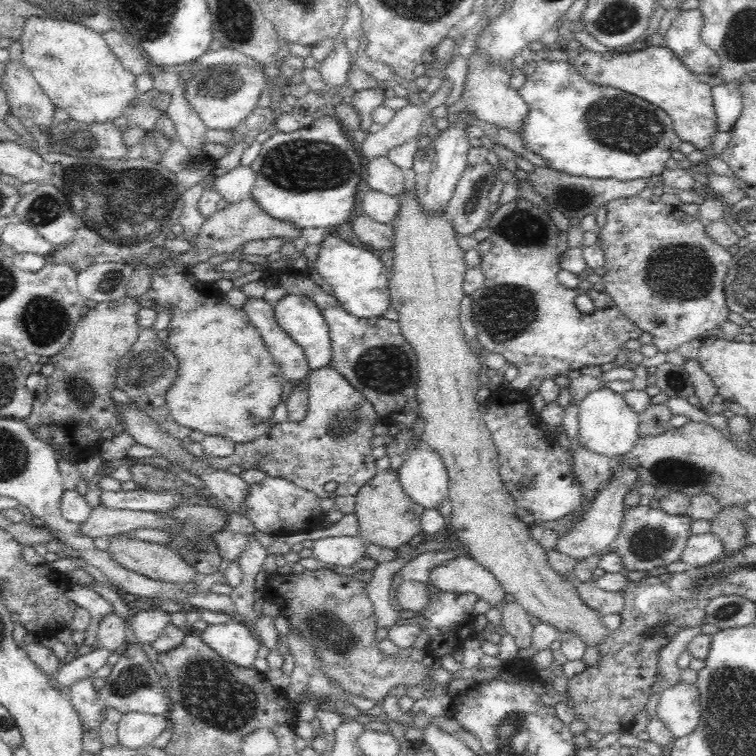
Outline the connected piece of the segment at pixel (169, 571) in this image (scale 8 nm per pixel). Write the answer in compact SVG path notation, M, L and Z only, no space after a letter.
M131 533L108 536L107 551L119 565L128 570L143 574L152 580L165 580L191 587L199 580L197 572L176 551L156 542L146 542Z

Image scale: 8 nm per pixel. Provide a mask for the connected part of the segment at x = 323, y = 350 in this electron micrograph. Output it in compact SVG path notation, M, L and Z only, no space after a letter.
M301 294L284 295L280 300L273 304L275 319L298 347L306 354L308 365L312 371L325 368L331 362L331 340L328 325L322 316L320 309L309 299Z

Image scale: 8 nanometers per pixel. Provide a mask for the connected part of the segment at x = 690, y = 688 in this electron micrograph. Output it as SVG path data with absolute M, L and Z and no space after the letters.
M686 682L668 685L661 692L657 712L676 739L692 734L701 715L698 687Z

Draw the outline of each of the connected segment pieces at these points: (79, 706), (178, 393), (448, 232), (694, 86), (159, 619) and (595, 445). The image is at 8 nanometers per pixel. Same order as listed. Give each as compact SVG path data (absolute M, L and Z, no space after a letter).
M90 677L80 678L68 689L72 704L82 719L83 730L97 730L102 718L102 704Z
M172 263L155 274L144 297L156 302L157 311L161 306L171 306L173 310L168 325L168 346L174 350L176 358L180 358L180 372L166 396L171 418L179 426L208 436L222 436L236 444L250 442L268 433L275 425L273 416L281 401L285 381L260 331L250 322L243 309L224 301L225 294L214 283L202 282L189 269L180 269Z
M407 190L402 193L401 196L398 196L401 201L401 209L399 212L399 217L395 220L392 226L395 229L395 239L392 247L392 252L394 252L393 266L389 271L389 289L391 294L391 304L395 306L399 312L399 325L402 331L404 339L411 345L413 352L417 358L417 368L419 373L418 378L418 388L417 388L417 398L418 398L418 407L420 417L426 423L426 433L423 434L423 440L426 441L426 444L432 449L435 450L442 457L443 462L446 465L446 471L448 471L448 477L450 480L450 492L448 498L452 504L452 513L448 518L448 529L453 538L457 539L460 543L463 544L465 550L469 553L472 559L479 562L484 568L490 570L492 574L497 578L497 581L500 583L500 586L504 589L504 592L512 594L514 600L520 604L520 607L529 614L532 618L540 619L540 623L548 624L552 626L560 635L574 635L574 637L580 638L582 643L586 645L586 648L594 648L599 646L609 637L612 632L604 619L602 619L601 614L590 608L583 600L581 595L578 592L577 586L573 583L570 578L566 578L562 573L558 573L554 570L550 563L548 562L547 550L538 544L531 533L531 527L524 523L516 514L516 508L518 504L514 497L510 495L510 492L504 487L502 479L500 479L500 463L498 460L498 453L495 449L494 443L492 442L490 432L486 429L483 413L479 411L479 405L475 402L475 393L479 388L478 384L478 375L480 370L484 369L482 358L474 354L470 349L469 343L464 337L464 334L461 329L461 322L459 321L459 306L463 297L462 294L462 282L464 280L467 266L465 263L465 252L460 249L458 243L456 243L455 229L448 222L448 217L444 217L444 213L440 213L435 217L428 217L428 213L422 211L422 207L418 205L418 201L415 196L415 192L412 190Z
M576 40L566 42L564 58L590 82L610 86L634 94L665 110L674 121L674 130L682 141L693 144L699 151L709 149L715 136L716 121L711 87L696 79L672 50L665 45L644 46L632 51L594 52Z
M156 610L140 611L134 614L131 631L138 644L151 645L156 642L168 627L168 612Z
M604 387L595 392L590 392L580 402L579 408L580 432L577 439L592 452L605 454L609 457L618 457L634 448L639 437L639 415L632 411L632 407L626 403L623 395Z

